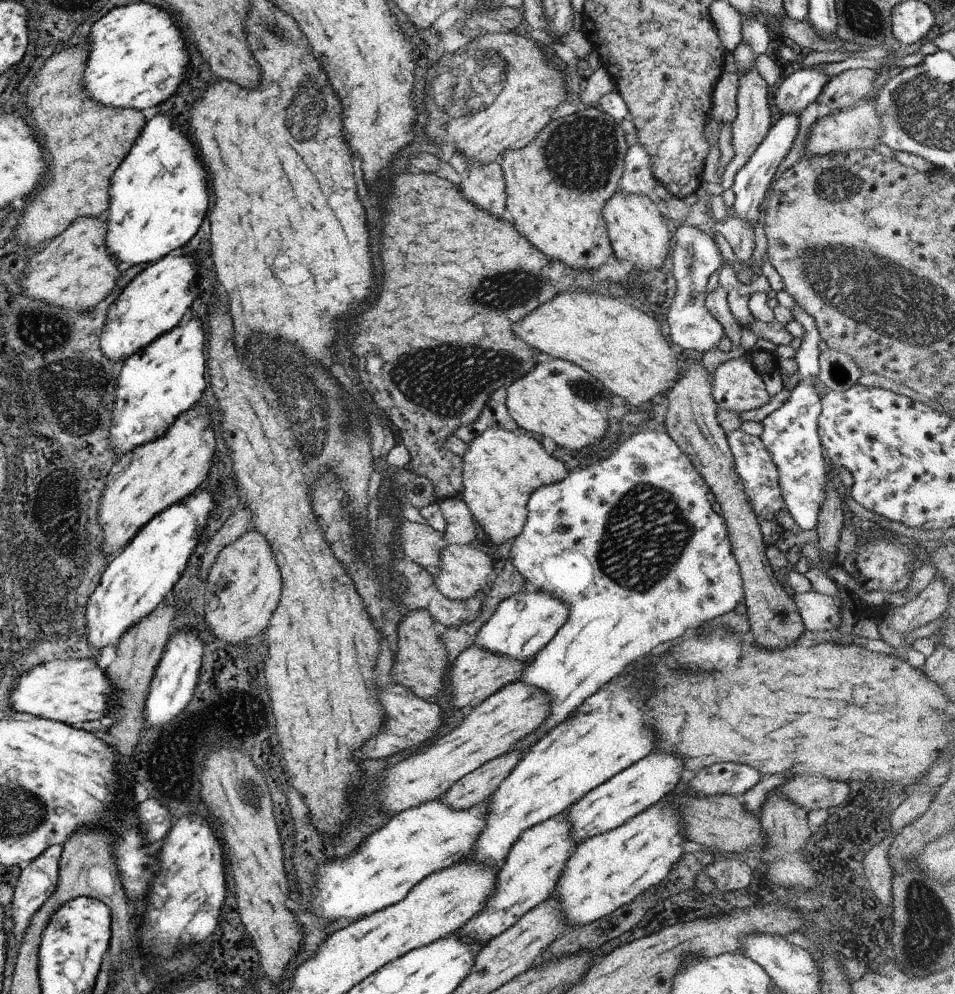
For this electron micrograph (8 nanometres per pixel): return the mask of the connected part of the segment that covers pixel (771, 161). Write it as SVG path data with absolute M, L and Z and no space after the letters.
M782 113L779 118L778 114L778 120L770 125L764 140L761 140L748 162L745 162L745 165L740 167L740 170L737 170L734 177L734 182L731 186L735 194L732 212L735 212L736 217L748 221L753 229L759 217L759 205L764 200L764 194L766 194L766 190L768 190L768 186L772 182L776 168L786 158L790 148L792 148L792 144L794 144L794 140L797 139L800 126L799 116L800 114L798 113Z

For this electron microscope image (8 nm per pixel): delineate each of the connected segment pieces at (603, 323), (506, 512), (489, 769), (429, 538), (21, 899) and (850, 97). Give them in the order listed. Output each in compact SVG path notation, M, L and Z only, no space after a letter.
M580 290L559 294L539 306L520 319L513 327L513 332L531 348L581 366L608 387L614 396L622 396L630 405L642 407L642 404L652 400L656 394L669 391L683 370L684 361L678 359L681 350L672 346L667 332L661 328L665 328L662 323L634 306L623 304L620 299Z
M492 427L479 434L463 454L462 500L485 535L496 544L511 543L527 519L527 502L540 487L564 480L569 475L561 458L549 456L539 438Z
M526 749L510 750L483 764L455 782L447 790L446 798L442 802L453 809L469 809L490 798L500 783L516 768L526 752L528 752Z
M405 520L398 525L395 534L402 537L400 542L405 556L429 570L441 566L441 550L450 546L443 532L435 530L430 525L413 523Z
M52 845L21 870L12 899L14 935L23 937L29 920L55 891L63 847Z
M869 68L845 70L833 76L819 94L817 100L831 111L851 107L865 96L872 95L874 80L877 74Z

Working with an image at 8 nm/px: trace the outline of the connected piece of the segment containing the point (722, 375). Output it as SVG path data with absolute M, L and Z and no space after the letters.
M745 356L720 364L711 387L718 408L746 412L768 403L770 397L758 374Z

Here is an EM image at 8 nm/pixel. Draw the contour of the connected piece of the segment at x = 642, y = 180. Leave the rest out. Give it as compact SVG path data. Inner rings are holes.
M637 142L627 150L619 188L627 193L642 193L653 197L656 183L658 180L653 176L647 150Z

